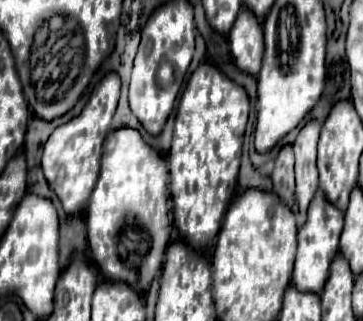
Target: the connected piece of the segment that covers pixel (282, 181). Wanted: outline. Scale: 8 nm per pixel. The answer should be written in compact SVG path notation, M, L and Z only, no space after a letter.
M283 145L279 149L271 179L273 179L273 191L291 207L293 205L293 189L295 189L293 149L291 149L291 145Z

